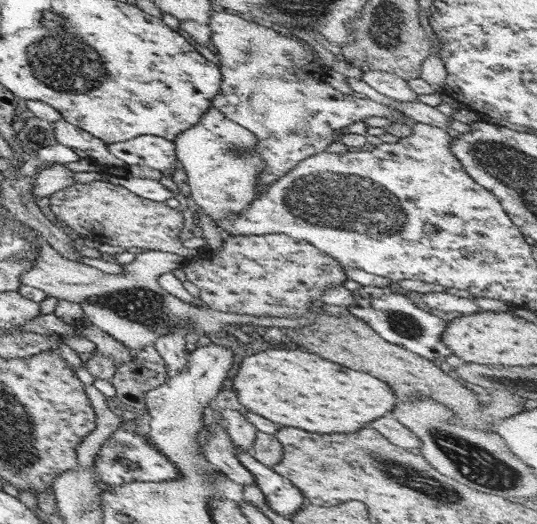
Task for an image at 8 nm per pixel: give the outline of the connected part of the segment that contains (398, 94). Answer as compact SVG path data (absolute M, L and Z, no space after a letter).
M363 71L361 72L359 79L366 85L369 85L374 91L377 91L383 101L418 101L416 100L417 94L407 86L405 79L394 75L393 73Z

